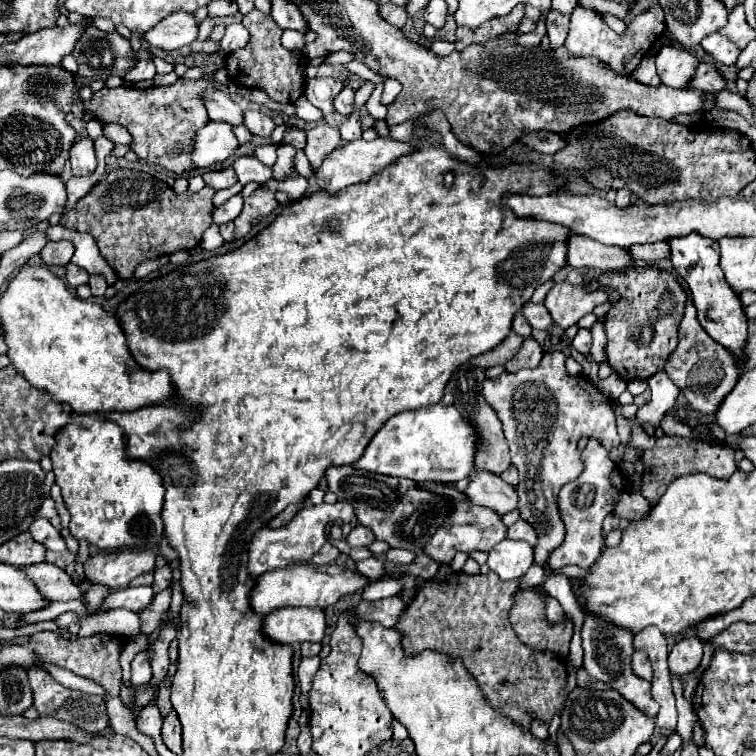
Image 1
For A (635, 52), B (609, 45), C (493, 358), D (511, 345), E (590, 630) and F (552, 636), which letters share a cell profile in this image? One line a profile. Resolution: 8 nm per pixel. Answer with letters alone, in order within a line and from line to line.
A B
C D
E
F

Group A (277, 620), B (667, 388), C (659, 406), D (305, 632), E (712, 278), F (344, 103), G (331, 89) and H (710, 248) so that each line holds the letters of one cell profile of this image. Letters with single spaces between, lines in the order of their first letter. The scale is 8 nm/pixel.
A D
B C
E H
F
G

